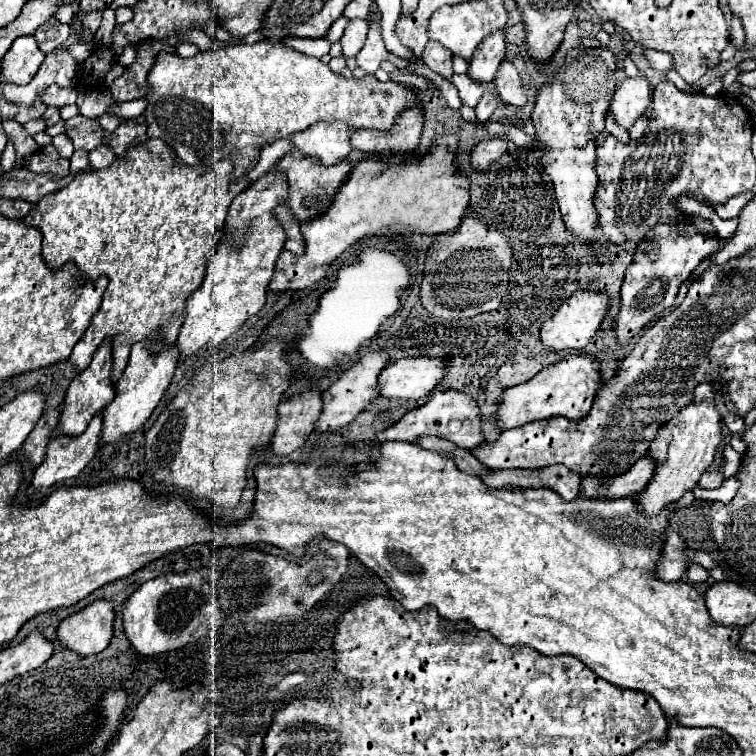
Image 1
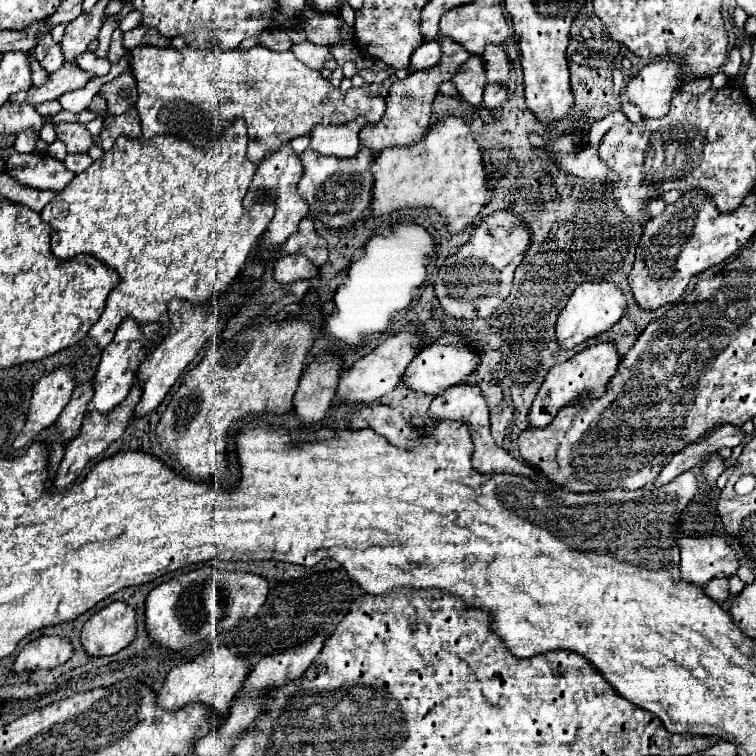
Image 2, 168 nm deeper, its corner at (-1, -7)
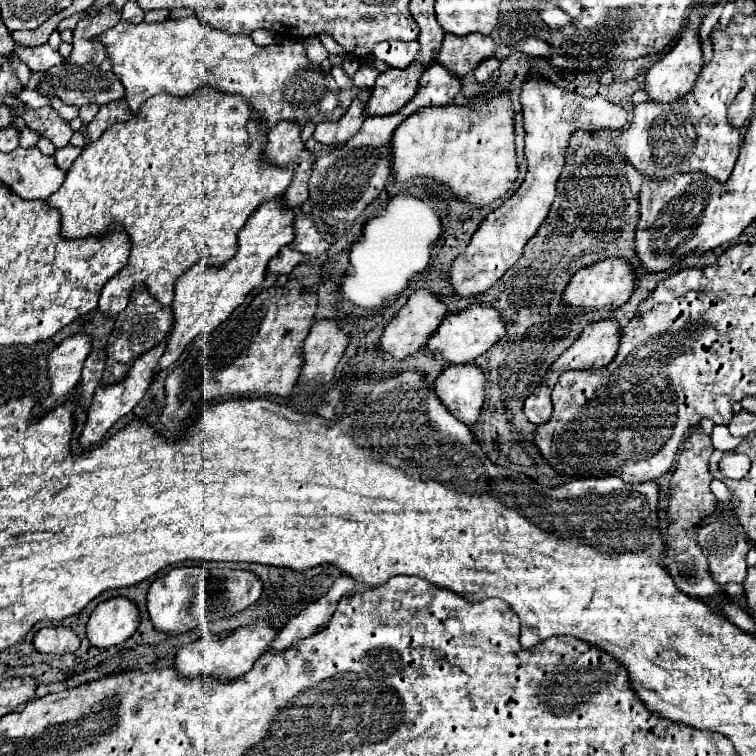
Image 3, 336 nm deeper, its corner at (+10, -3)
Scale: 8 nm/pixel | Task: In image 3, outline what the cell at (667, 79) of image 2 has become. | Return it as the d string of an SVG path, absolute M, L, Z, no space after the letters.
M693 7L687 27L681 33L681 39L677 41L677 45L661 59L657 61L645 75L645 91L651 95L653 101L659 103L671 103L675 99L679 99L681 95L689 93L693 89L693 83L697 79L697 75L701 73L705 61L703 61L703 53L701 53L701 39L699 39L699 27L703 23L703 11L699 11L699 7Z

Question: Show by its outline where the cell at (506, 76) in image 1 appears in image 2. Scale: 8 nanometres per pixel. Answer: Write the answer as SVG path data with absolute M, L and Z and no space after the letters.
M490 45L482 53L486 61L486 77L488 83L498 83L498 85L508 85L510 79L510 59L504 53L500 45Z

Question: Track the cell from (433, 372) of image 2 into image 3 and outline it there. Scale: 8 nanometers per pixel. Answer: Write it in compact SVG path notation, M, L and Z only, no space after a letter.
M475 303L459 313L447 315L441 327L429 337L427 351L435 355L435 359L443 359L447 363L471 363L479 355L483 355L491 345L503 339L505 327L507 319L503 319L491 303Z

